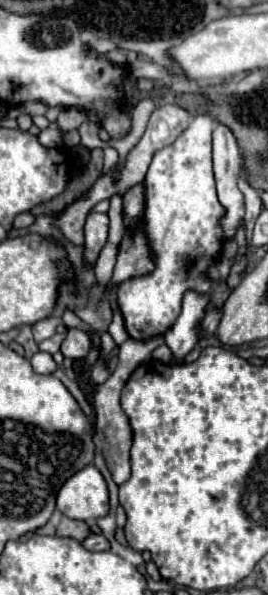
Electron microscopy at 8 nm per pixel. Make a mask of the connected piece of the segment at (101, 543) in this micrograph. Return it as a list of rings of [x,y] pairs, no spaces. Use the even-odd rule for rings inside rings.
[[[90,534],[86,540],[82,540],[82,546],[86,548],[86,550],[90,550],[90,552],[96,552],[96,550],[108,550],[110,548],[110,544],[108,544],[108,540],[104,538],[104,536],[96,536],[96,534]]]

